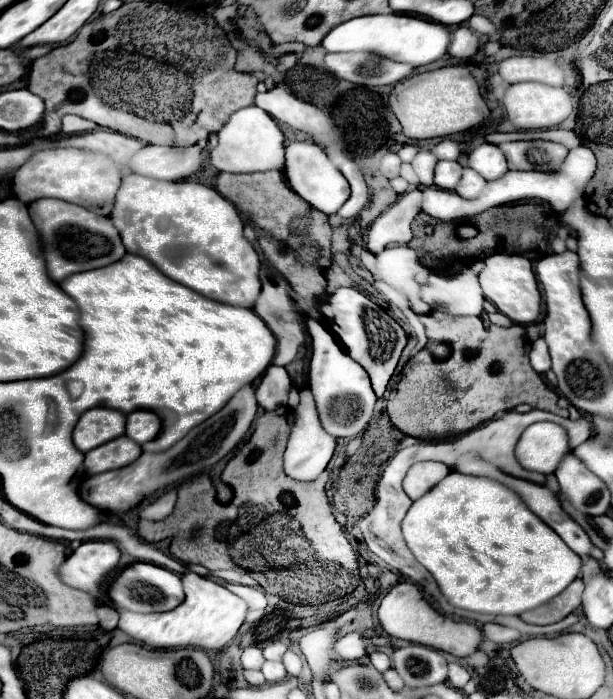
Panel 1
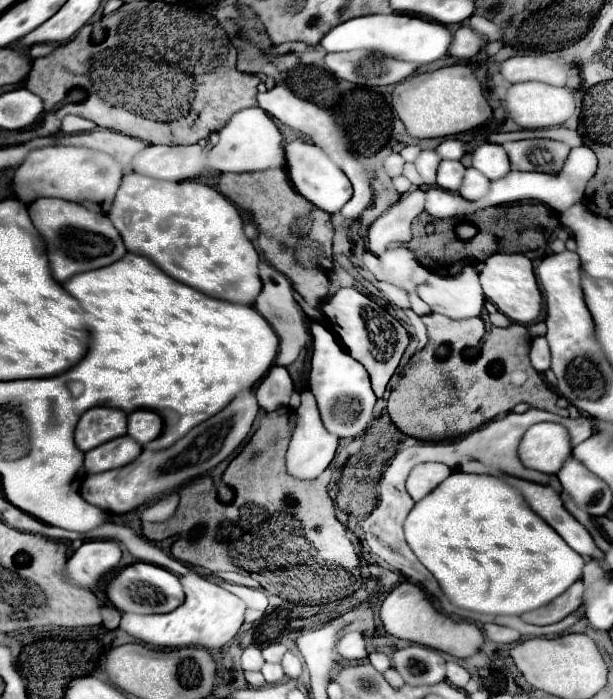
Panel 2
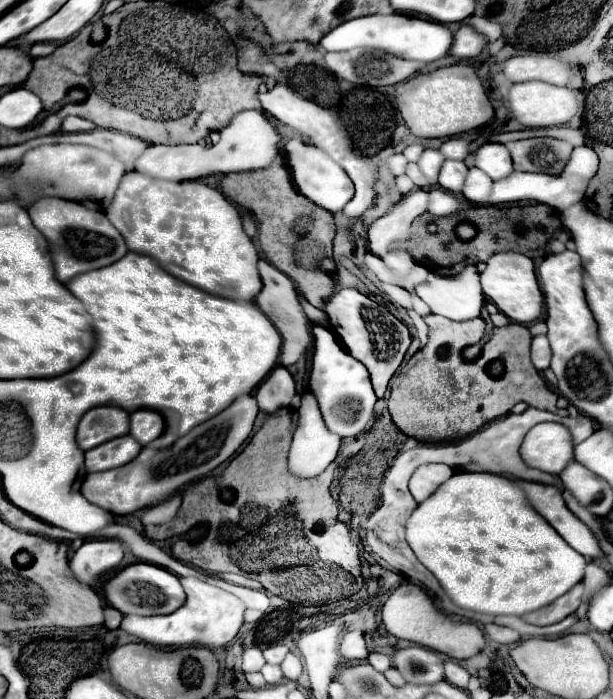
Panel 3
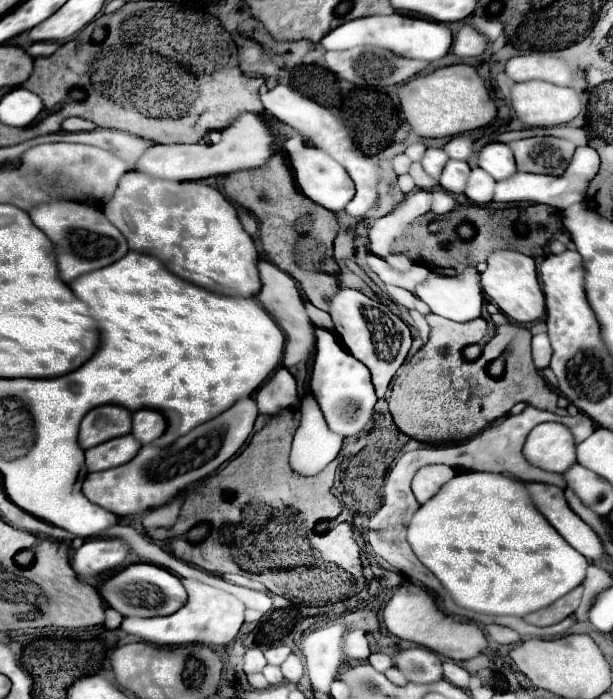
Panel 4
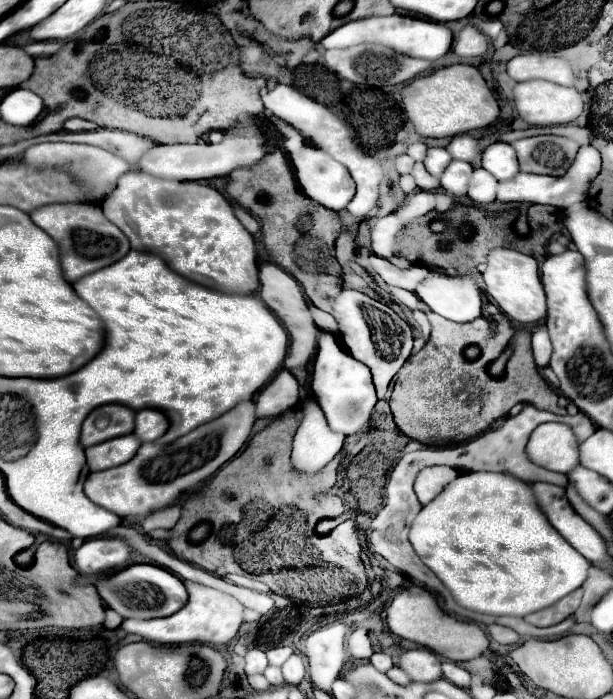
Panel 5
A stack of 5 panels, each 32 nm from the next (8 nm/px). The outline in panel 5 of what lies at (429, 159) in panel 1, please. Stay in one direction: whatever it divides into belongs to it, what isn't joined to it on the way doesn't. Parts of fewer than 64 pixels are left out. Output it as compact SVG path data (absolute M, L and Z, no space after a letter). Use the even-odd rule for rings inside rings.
M430 148L426 158L424 158L424 166L432 176L442 176L444 168L452 162L450 152L446 152L446 148Z

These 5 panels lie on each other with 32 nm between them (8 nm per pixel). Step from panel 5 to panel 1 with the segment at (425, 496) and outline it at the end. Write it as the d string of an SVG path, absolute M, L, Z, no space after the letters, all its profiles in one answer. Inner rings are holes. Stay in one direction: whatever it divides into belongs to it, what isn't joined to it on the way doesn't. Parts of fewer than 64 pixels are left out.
M418 462L408 470L404 478L404 490L412 500L418 500L418 496L430 492L448 474L450 468L442 462Z

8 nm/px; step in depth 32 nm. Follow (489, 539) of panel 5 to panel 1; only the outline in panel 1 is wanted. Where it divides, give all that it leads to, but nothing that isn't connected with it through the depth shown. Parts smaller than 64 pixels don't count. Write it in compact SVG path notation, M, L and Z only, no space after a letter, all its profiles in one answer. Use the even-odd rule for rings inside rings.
M450 472L436 484L436 488L412 504L402 522L402 532L408 548L434 576L446 600L452 606L470 612L520 616L522 612L538 608L566 590L568 584L578 578L582 568L582 558L578 558L564 540L548 528L548 524L530 512L512 488L484 476Z

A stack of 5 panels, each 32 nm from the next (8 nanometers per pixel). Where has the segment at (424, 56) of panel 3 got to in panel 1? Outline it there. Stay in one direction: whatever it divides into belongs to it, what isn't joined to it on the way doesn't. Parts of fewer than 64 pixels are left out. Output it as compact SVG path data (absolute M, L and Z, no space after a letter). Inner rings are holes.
M388 14L388 16L360 16L352 18L326 34L322 46L326 52L374 52L396 62L406 62L412 66L424 66L434 60L440 60L448 52L450 30L444 24L424 20L408 14Z

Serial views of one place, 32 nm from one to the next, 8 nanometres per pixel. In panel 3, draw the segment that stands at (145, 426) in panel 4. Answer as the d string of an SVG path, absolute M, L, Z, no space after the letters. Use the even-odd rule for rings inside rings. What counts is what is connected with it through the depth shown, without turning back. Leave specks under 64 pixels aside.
M136 410L130 414L130 436L142 446L150 444L164 432L164 418L154 410Z

